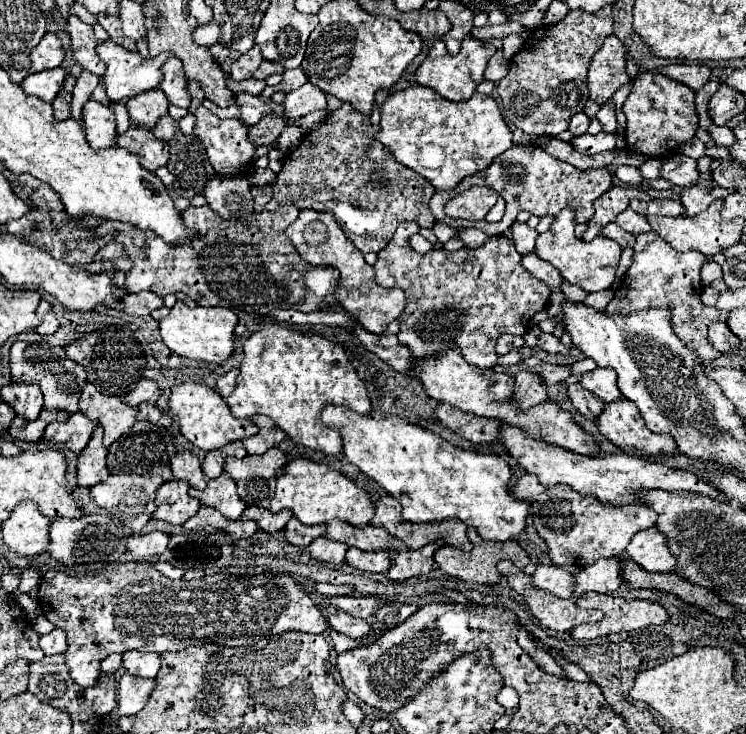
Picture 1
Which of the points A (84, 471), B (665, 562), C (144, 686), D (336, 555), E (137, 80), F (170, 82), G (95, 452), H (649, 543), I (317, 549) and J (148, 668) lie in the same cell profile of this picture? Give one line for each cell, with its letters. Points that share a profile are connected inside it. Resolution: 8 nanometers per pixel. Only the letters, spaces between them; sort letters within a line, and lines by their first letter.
A G
B H
C
D I
E
F
J

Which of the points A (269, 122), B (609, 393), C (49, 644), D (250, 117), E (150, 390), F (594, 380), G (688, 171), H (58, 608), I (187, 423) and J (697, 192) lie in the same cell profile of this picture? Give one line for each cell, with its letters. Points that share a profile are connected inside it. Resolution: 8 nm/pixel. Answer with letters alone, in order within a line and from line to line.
A
B F
C
D
E
G
H
I
J

